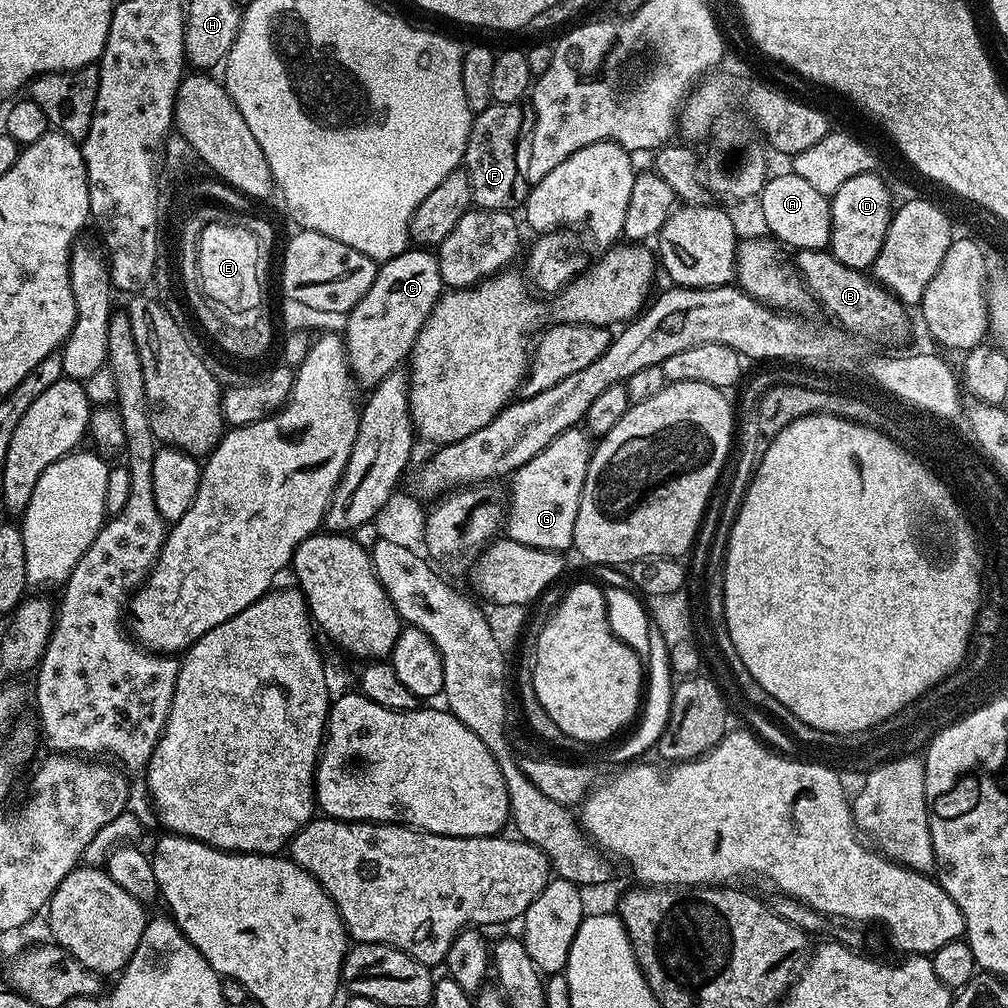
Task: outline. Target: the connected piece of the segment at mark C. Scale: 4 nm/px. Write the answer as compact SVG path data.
M420 246L409 247L408 251L383 261L377 267L370 290L366 290L352 311L347 313L345 320L348 321L344 324L344 332L342 331L344 349L348 351L348 368L355 376L357 385L364 387L365 384L365 389L368 390L375 388L382 378L386 378L386 374L397 371L403 365L400 363L403 360L405 363L411 357L412 344L418 338L426 318L440 301L445 288L435 255Z

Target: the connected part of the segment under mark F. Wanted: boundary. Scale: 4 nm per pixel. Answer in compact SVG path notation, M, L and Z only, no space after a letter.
M494 102L486 110L475 113L462 161L470 178L472 203L475 207L485 210L516 210L528 199L530 185L527 179L522 178L521 161L516 161L516 143L525 139L529 120L529 113L523 103Z

